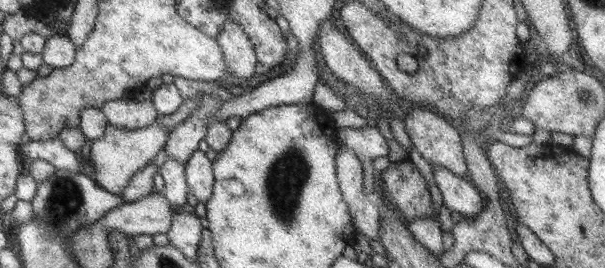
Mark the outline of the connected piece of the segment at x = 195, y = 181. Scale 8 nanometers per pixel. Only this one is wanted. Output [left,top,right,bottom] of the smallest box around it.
[183,151,214,204]

